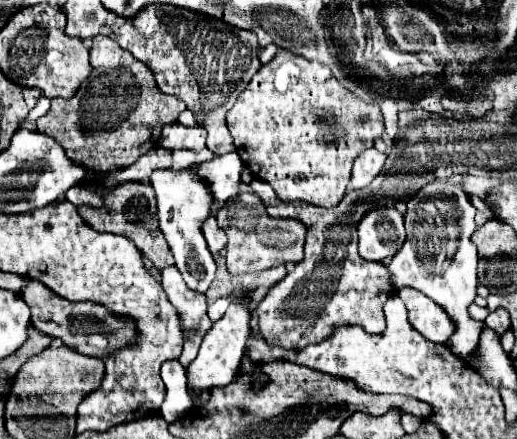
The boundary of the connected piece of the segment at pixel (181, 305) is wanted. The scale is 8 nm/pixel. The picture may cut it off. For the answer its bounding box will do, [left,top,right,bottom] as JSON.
[162,267,212,369]

